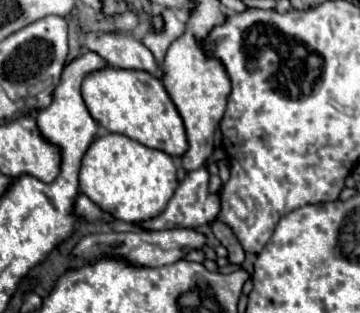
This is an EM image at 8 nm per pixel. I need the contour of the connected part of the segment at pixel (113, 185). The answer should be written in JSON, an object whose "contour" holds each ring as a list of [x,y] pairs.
{"contour":[[[122,134],[100,136],[82,160],[80,190],[106,214],[124,222],[144,222],[158,216],[172,198],[176,184],[176,166],[168,154],[150,150]]]}

